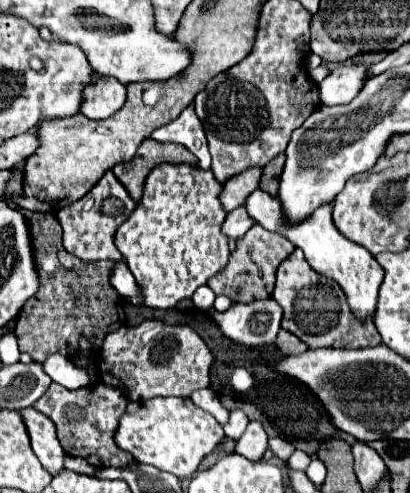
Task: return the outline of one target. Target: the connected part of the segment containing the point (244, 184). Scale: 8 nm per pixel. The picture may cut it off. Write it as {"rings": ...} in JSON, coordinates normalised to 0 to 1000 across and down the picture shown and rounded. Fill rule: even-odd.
{"rings":[[[602,347],[602,351],[563,363],[563,371],[549,371],[544,391],[534,400],[544,424],[559,432],[559,428],[578,424],[583,416],[593,416],[598,400],[632,379],[632,359],[637,359],[637,347]]]}

